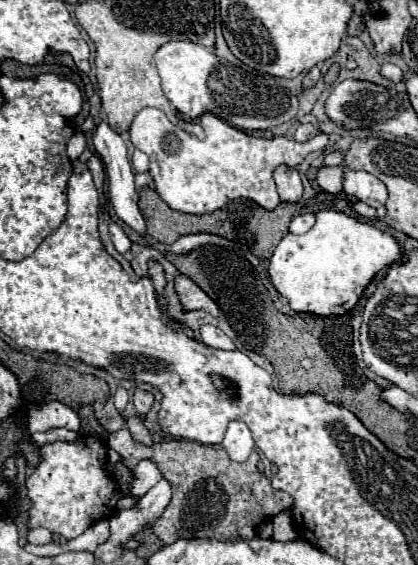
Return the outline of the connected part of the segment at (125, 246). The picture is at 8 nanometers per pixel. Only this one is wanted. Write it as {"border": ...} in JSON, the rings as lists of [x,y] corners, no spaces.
{"border":[[[109,224],[109,234],[111,234],[111,240],[113,240],[113,244],[115,244],[115,248],[121,252],[121,254],[125,254],[127,250],[129,250],[129,246],[131,246],[131,242],[129,242],[129,238],[127,238],[127,234],[121,230],[121,226],[119,224]]]}

